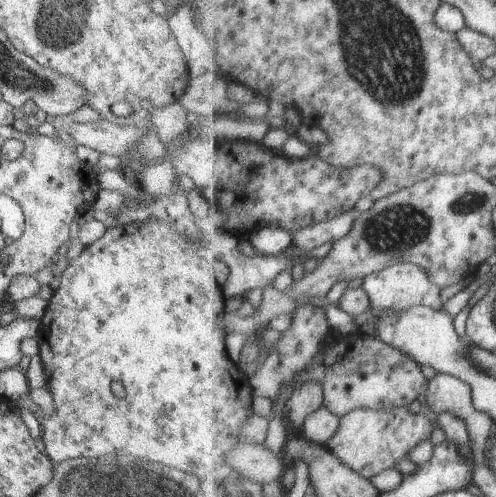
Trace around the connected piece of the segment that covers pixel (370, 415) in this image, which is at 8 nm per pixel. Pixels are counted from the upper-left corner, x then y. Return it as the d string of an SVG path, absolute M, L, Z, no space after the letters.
M398 407L395 410L355 408L345 416L340 416L339 422L341 426L337 434L325 447L343 464L367 479L371 479L383 470L396 469L397 464L407 460L407 454L412 448L420 442L429 441L432 430L436 428L434 416L428 410L415 414L409 412L406 407Z

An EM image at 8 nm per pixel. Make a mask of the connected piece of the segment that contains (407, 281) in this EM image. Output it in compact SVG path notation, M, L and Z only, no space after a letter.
M397 262L387 266L382 272L375 272L367 276L362 287L371 298L374 305L374 312L377 314L386 311L406 311L411 307L427 306L440 310L441 308L441 288L431 280L431 276L425 268L421 268L414 263Z

